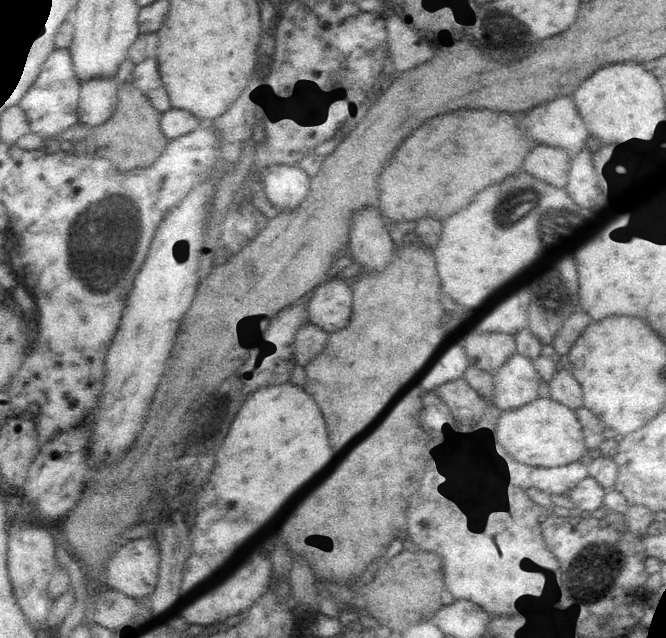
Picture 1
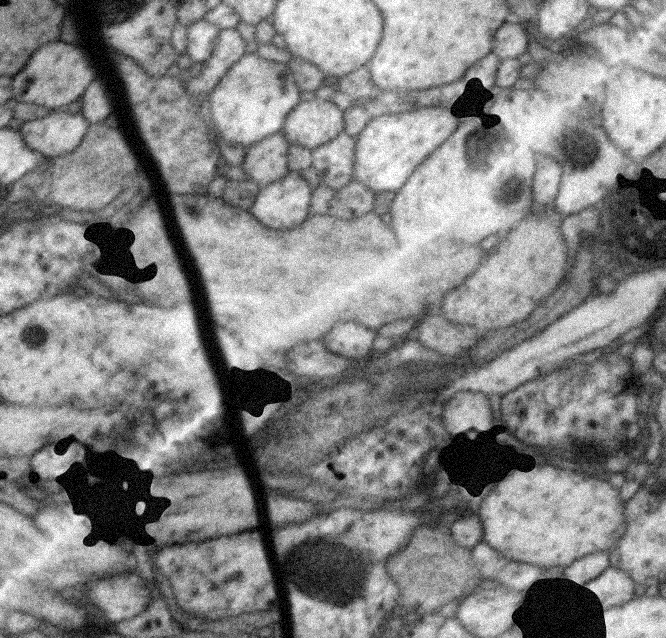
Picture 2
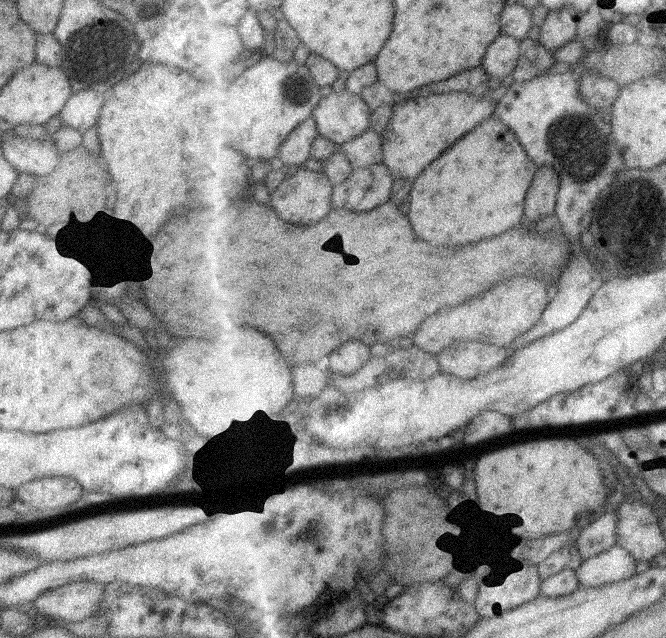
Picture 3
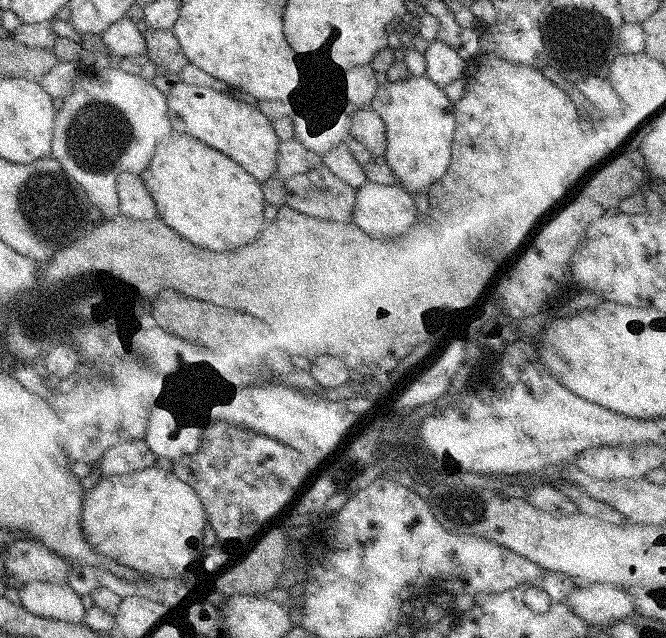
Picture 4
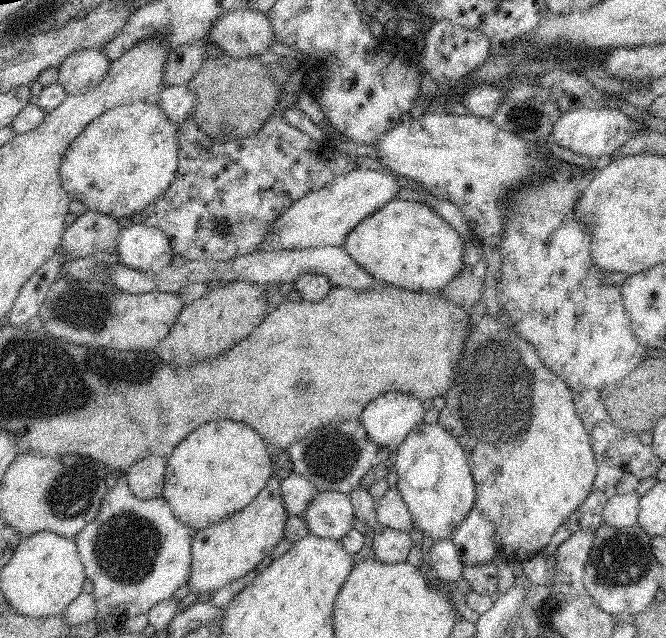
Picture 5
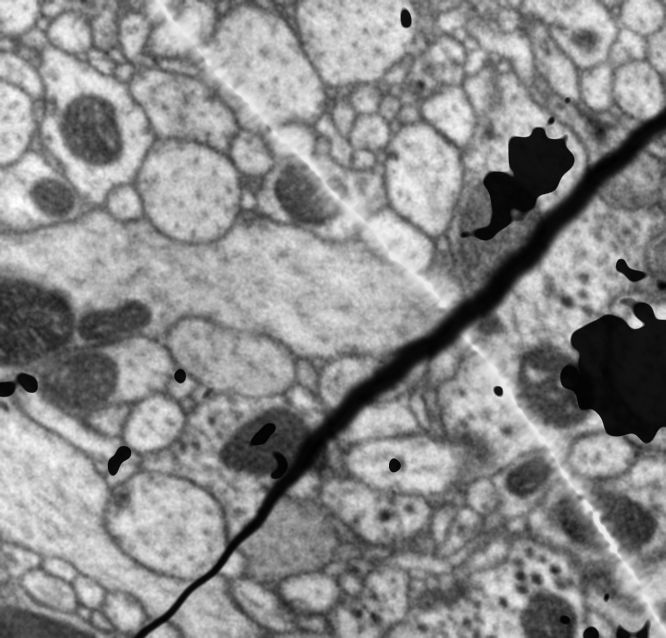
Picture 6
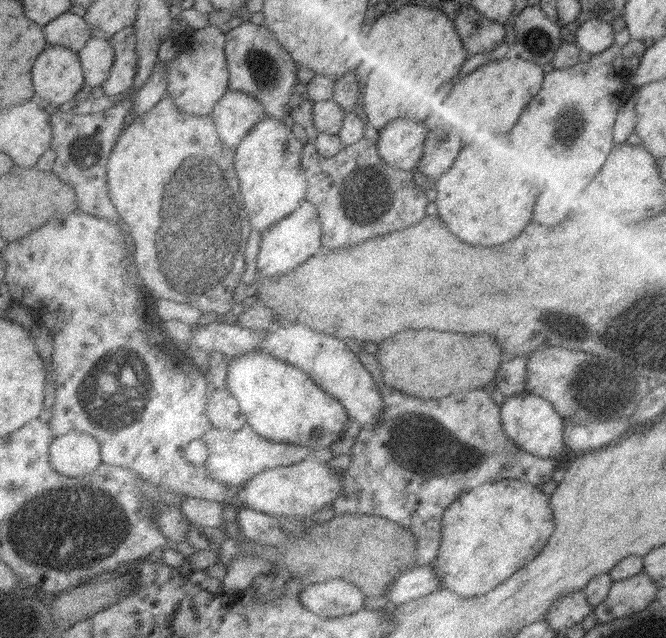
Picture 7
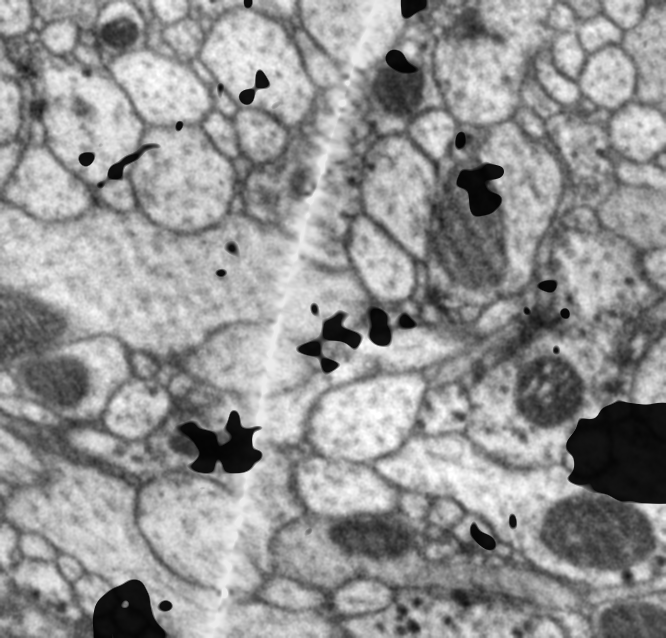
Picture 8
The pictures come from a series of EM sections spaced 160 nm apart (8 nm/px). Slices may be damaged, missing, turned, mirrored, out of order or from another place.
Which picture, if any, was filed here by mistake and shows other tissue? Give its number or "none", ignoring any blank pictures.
none

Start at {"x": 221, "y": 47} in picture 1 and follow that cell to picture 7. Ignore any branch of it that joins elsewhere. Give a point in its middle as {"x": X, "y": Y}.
{"x": 492, "y": 532}

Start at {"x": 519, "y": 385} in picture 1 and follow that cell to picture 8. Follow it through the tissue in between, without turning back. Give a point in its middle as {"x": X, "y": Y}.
{"x": 261, "y": 138}

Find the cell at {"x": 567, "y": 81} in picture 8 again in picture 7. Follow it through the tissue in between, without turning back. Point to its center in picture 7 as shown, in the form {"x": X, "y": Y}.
{"x": 123, "y": 81}

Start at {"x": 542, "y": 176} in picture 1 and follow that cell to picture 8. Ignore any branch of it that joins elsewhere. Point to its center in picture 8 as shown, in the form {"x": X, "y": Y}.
{"x": 119, "y": 193}

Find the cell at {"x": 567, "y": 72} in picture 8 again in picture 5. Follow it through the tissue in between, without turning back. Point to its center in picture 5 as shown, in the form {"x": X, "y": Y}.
{"x": 617, "y": 512}

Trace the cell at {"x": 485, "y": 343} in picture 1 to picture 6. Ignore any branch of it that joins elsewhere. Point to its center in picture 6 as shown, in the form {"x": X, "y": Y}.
{"x": 252, "y": 159}

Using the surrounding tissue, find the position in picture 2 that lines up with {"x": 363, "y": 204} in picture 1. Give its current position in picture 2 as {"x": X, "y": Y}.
{"x": 461, "y": 332}

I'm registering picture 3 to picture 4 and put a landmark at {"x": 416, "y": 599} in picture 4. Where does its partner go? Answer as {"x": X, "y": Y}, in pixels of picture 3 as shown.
{"x": 235, "y": 589}

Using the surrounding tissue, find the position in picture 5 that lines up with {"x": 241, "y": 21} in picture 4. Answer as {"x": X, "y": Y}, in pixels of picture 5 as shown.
{"x": 289, "y": 631}

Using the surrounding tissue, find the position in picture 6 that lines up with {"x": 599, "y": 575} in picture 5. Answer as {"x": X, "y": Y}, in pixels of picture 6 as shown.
{"x": 562, "y": 35}

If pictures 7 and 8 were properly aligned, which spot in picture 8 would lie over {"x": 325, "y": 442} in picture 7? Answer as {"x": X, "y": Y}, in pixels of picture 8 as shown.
{"x": 345, "y": 445}

